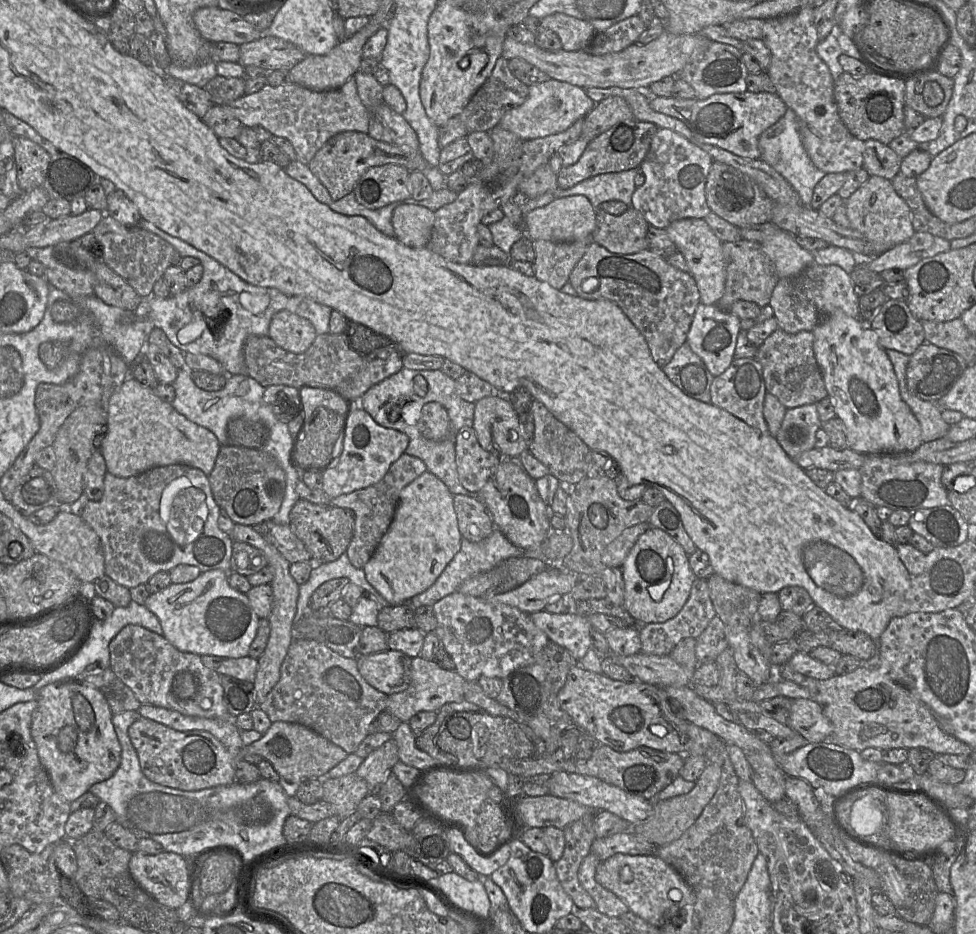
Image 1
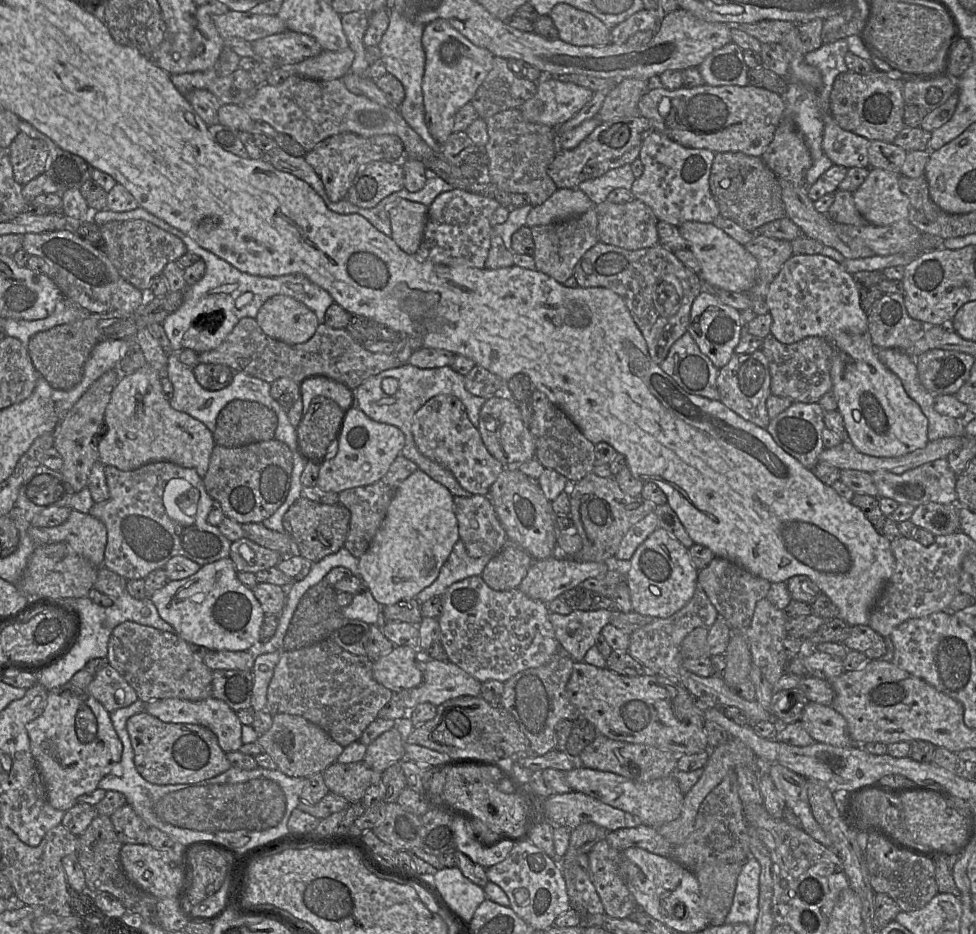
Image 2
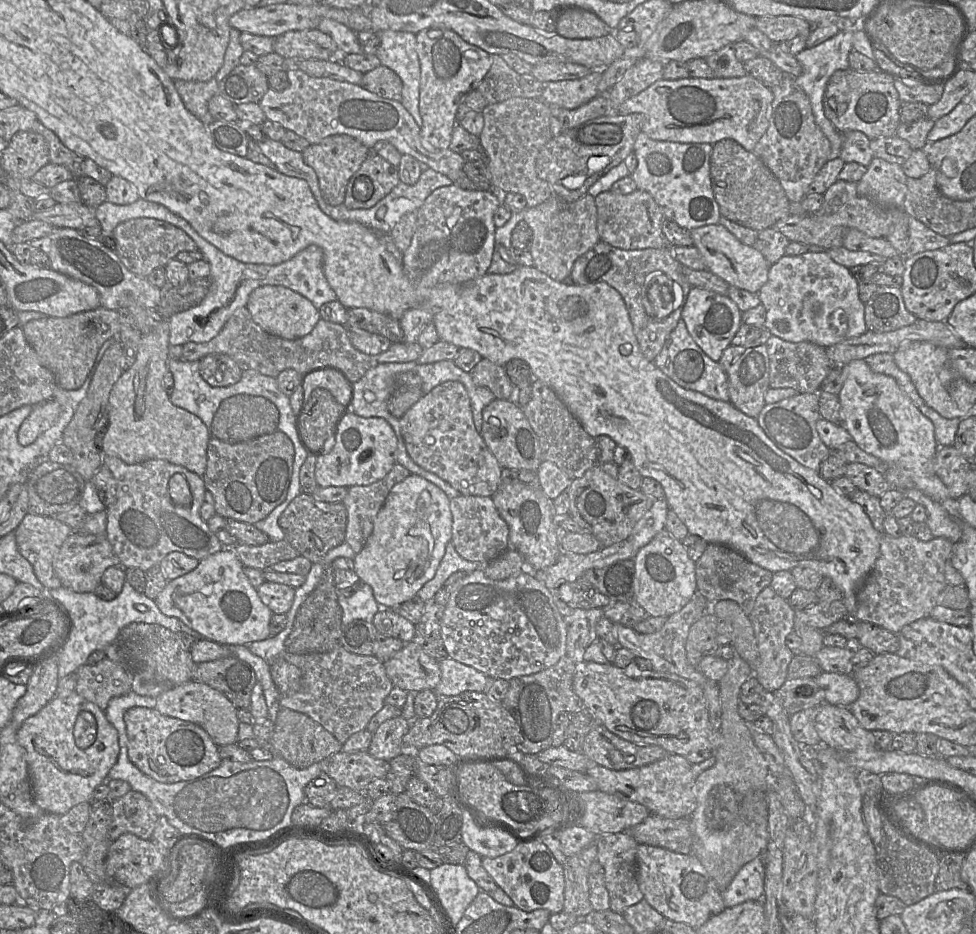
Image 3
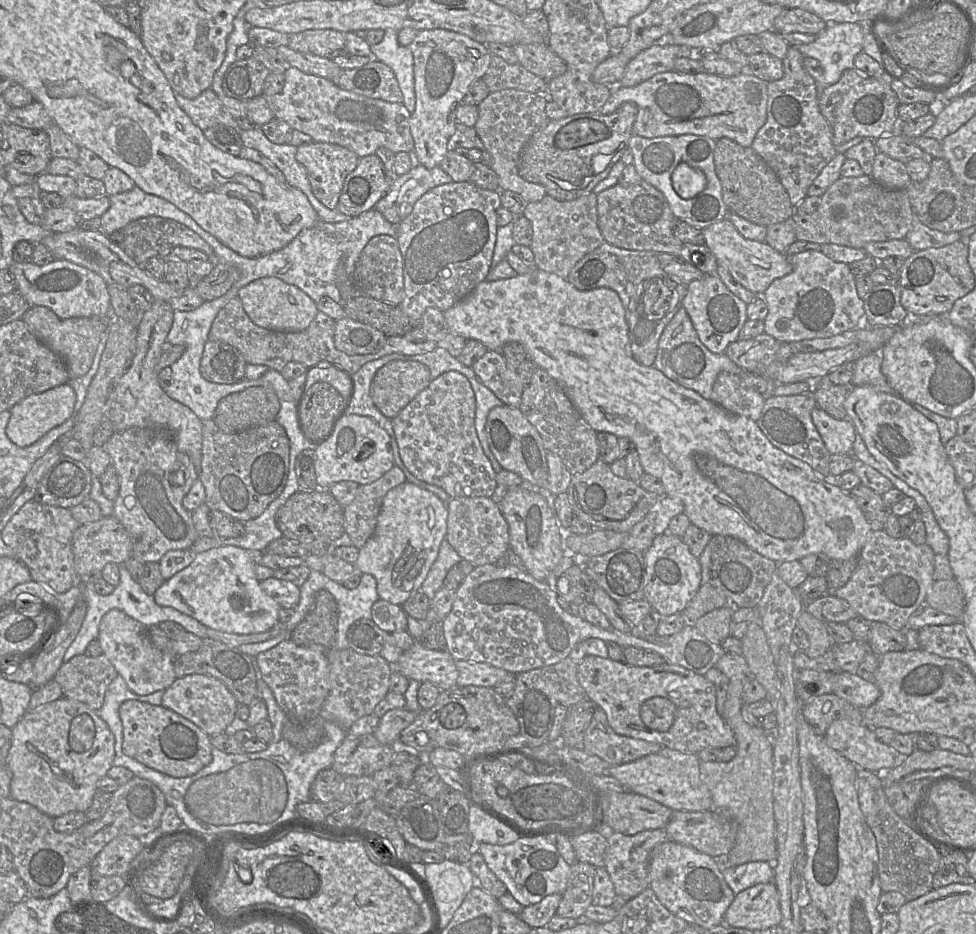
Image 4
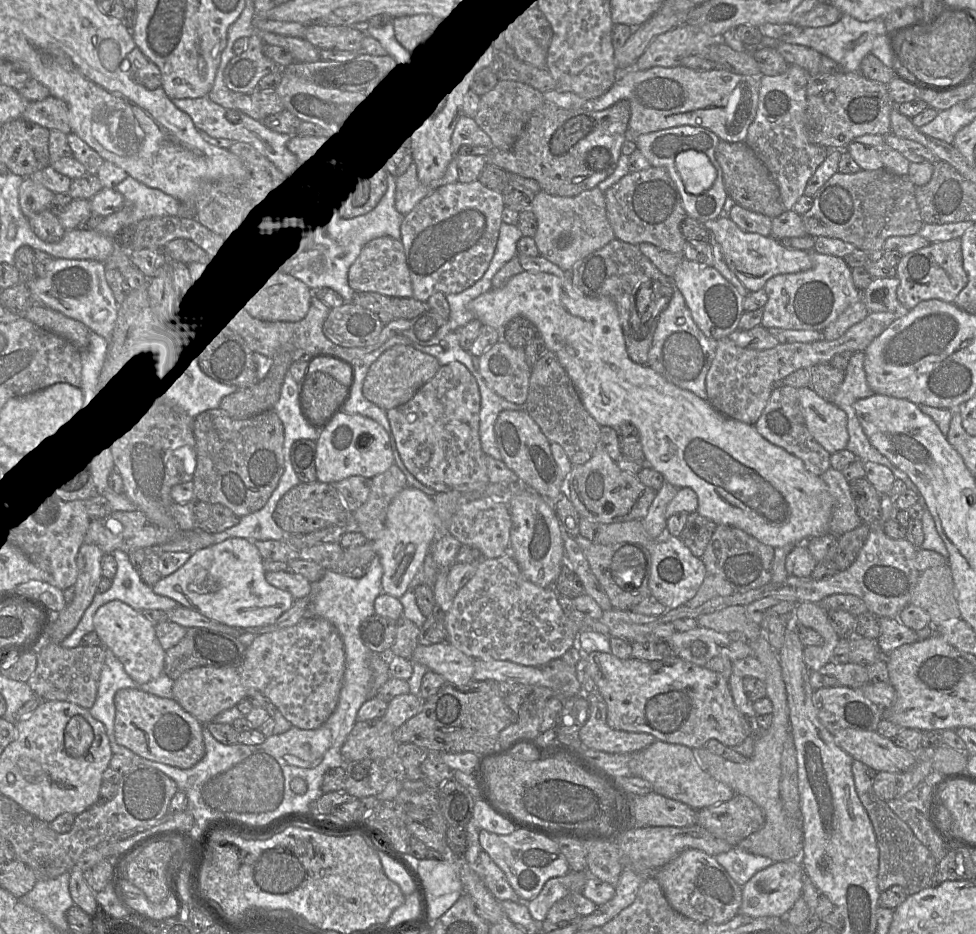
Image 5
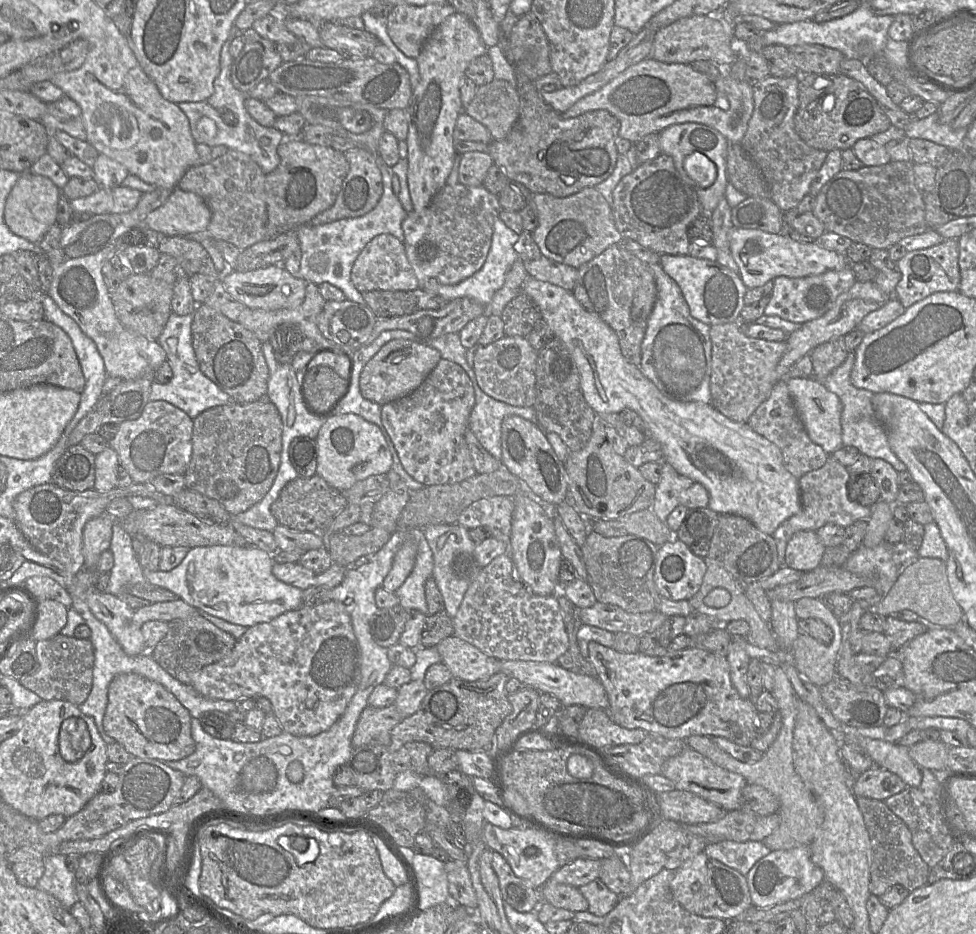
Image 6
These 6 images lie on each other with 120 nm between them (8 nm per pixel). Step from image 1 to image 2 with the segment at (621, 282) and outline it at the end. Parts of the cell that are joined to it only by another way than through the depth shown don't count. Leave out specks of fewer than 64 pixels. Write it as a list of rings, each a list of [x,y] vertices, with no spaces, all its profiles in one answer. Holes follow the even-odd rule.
[[[597,242],[578,261],[573,276],[580,287],[604,287],[620,295],[635,323],[644,336],[651,358],[661,364],[673,343],[688,331],[691,307],[695,298],[705,289],[700,276],[685,266],[674,254],[661,244],[638,250],[627,250],[603,242]],[[672,274],[683,289],[683,299],[677,312],[663,317],[656,309],[657,286],[662,276]]]

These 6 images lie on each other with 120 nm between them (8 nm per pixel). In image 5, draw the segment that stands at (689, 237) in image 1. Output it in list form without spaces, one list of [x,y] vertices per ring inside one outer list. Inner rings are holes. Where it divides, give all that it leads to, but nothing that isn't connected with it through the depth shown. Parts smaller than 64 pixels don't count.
[[[726,214],[708,224],[708,229],[720,245],[726,264],[750,292],[762,289],[773,276],[806,271],[813,266],[811,251],[788,249],[772,236],[745,232]]]

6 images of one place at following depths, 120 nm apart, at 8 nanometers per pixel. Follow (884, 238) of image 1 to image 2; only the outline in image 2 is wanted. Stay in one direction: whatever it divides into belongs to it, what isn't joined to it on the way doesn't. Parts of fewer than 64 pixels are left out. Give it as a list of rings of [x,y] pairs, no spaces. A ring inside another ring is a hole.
[[[869,168],[869,175],[853,193],[858,212],[874,226],[889,226],[908,220],[909,198],[899,188],[899,176],[879,168]]]

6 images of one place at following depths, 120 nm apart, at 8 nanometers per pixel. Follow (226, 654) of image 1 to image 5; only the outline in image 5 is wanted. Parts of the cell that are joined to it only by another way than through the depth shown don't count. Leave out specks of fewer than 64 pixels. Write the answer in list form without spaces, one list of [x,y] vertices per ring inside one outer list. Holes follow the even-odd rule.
[[[228,538],[191,554],[189,560],[177,571],[162,577],[154,585],[153,591],[157,595],[175,600],[184,607],[233,628],[262,627],[272,624],[295,601],[289,592],[270,585],[265,579],[265,574],[263,559],[254,542],[242,538]]]

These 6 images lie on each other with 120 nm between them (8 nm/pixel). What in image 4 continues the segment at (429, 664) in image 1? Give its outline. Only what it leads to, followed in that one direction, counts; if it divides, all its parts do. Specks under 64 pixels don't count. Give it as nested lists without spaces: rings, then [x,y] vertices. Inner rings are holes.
[[[457,660],[457,686],[494,687],[500,683],[514,681],[517,674],[494,667],[487,663]]]

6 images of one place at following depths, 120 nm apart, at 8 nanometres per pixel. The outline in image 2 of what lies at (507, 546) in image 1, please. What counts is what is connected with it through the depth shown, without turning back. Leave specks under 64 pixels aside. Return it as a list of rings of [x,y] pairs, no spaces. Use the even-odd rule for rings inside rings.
[[[459,539],[448,559],[442,565],[436,580],[418,593],[415,599],[422,604],[435,596],[442,596],[452,584],[472,576],[481,576],[486,564],[493,556],[470,557],[463,542]]]

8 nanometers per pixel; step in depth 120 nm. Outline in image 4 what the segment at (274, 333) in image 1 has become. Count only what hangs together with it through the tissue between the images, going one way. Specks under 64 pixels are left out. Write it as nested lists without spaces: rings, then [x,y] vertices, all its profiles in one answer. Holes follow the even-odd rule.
[[[275,277],[252,281],[238,291],[237,297],[253,323],[276,332],[300,332],[310,325],[319,312],[316,302],[305,292]]]

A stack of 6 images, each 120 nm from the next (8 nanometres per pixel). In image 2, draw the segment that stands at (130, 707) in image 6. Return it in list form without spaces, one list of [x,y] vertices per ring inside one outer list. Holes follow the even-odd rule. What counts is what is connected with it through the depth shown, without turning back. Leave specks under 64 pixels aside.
[[[144,711],[127,720],[127,731],[134,751],[135,767],[152,784],[197,783],[220,775],[231,767],[216,735],[204,726],[166,723]]]

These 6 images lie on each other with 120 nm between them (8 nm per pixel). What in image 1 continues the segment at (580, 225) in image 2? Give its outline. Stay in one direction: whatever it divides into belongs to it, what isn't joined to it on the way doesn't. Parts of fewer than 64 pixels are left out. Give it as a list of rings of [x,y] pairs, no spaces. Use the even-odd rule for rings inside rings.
[[[592,240],[575,242],[533,241],[535,277],[560,290],[569,281],[569,276],[583,257]]]

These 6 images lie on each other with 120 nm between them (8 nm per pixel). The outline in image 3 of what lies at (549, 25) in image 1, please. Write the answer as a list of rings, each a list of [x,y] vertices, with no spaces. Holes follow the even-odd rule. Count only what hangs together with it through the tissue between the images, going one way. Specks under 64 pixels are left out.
[[[567,7],[555,16],[556,33],[568,39],[592,39],[605,36],[610,28],[593,12]]]

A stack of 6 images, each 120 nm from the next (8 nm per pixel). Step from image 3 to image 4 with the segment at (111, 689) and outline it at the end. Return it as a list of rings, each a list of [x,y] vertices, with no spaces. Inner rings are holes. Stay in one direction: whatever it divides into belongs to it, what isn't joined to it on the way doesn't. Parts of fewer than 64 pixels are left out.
[[[84,653],[64,662],[53,680],[61,686],[62,697],[82,702],[98,711],[103,705],[108,686],[117,675],[104,654],[89,657]]]

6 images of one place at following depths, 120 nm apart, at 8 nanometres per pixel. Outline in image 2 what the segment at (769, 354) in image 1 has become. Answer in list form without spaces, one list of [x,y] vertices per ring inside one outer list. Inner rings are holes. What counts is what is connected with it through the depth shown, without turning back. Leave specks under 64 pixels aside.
[[[769,333],[761,347],[771,374],[771,393],[791,398],[793,402],[815,403],[832,389],[830,375],[833,349],[831,343],[819,336],[809,336],[798,342],[784,344]]]

